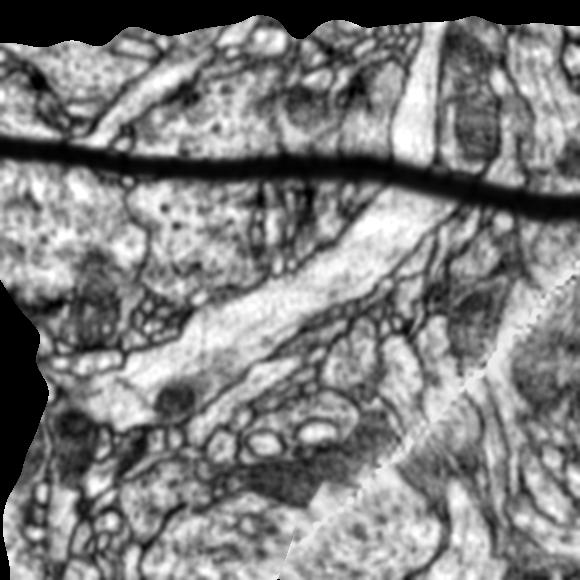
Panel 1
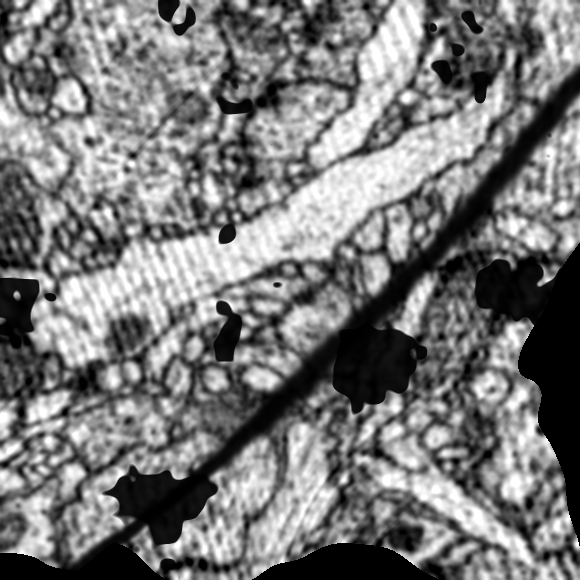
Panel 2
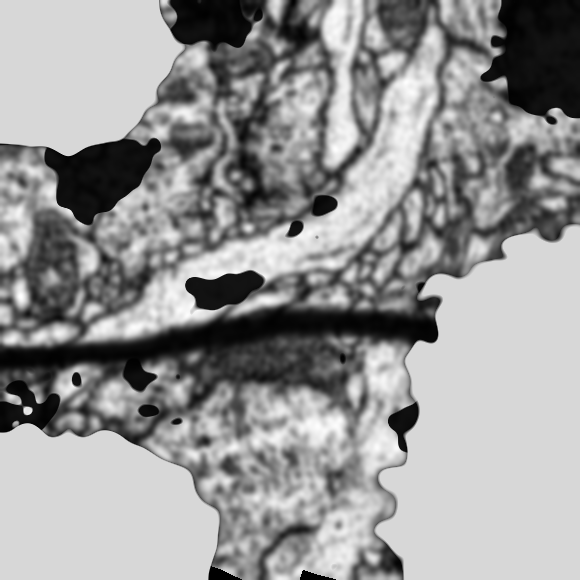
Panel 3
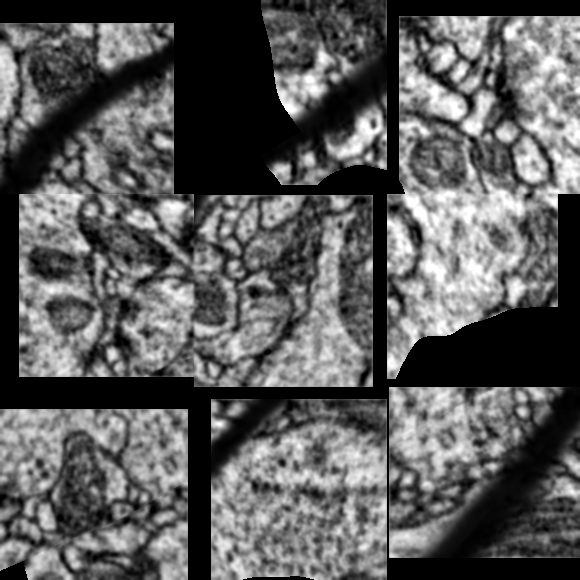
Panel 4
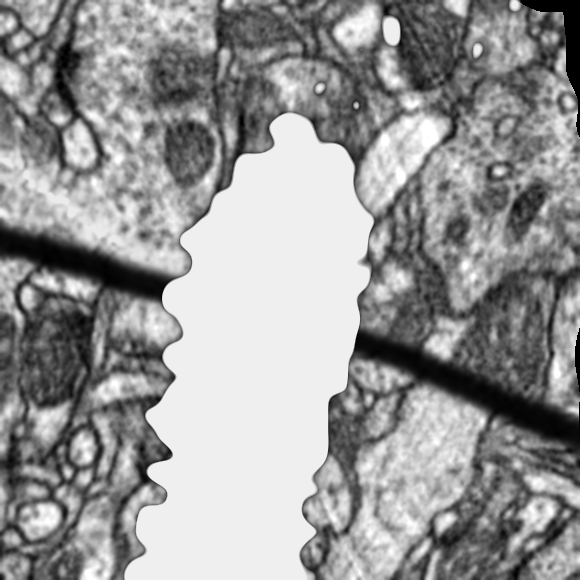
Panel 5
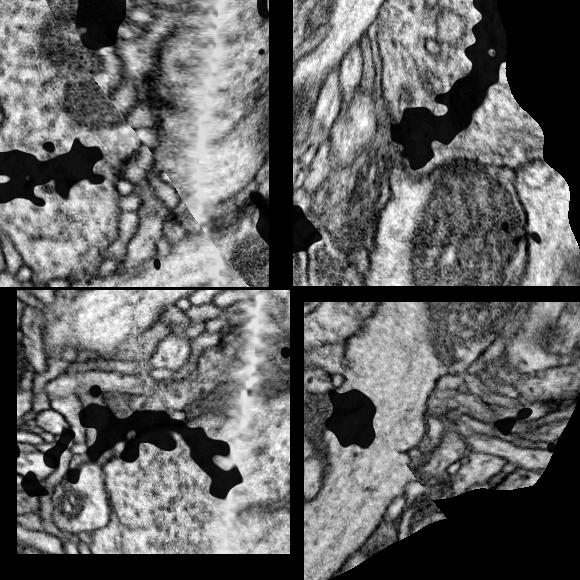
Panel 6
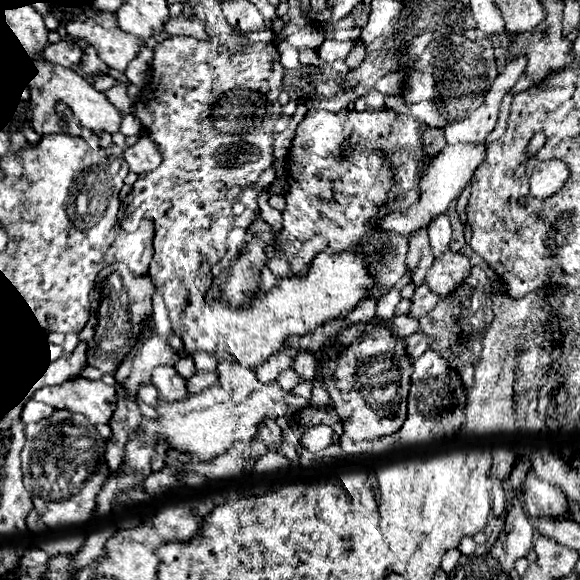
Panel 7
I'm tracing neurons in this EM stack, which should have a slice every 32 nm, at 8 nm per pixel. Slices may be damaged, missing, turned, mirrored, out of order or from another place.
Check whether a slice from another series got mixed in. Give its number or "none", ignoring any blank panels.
none

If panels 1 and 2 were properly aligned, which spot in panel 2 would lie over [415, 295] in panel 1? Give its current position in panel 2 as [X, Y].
[380, 278]

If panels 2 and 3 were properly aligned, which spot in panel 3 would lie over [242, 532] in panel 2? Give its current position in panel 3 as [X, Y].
[327, 491]

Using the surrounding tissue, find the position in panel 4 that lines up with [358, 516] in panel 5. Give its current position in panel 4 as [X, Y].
[422, 252]

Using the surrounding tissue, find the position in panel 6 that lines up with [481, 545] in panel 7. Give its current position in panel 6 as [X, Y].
[414, 457]

